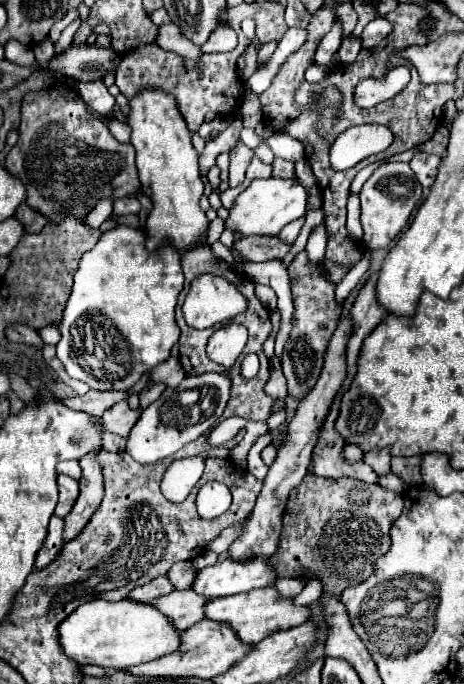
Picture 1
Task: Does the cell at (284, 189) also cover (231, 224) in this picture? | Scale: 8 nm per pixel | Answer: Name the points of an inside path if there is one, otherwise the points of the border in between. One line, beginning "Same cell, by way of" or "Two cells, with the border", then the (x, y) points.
Same cell, by way of (257, 217)

